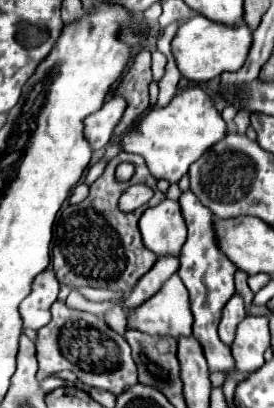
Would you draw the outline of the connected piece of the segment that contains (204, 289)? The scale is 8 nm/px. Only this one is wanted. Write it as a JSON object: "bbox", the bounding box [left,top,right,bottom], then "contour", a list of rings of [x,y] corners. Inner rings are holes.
{"bbox":[177,191,237,372],"contour":[[[185,191],[179,197],[179,203],[181,203],[181,211],[183,211],[189,235],[181,249],[181,267],[177,273],[183,279],[191,297],[191,311],[195,317],[193,335],[199,339],[203,347],[209,371],[232,372],[235,370],[235,363],[231,348],[221,343],[217,335],[217,325],[219,325],[223,305],[229,301],[231,295],[235,295],[233,273],[237,269],[235,265],[231,265],[231,261],[227,261],[227,257],[223,257],[219,249],[219,241],[215,241],[215,215],[211,213],[211,209],[207,209],[201,201],[197,201],[195,193],[191,191]]]}

